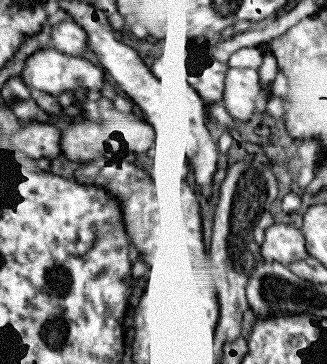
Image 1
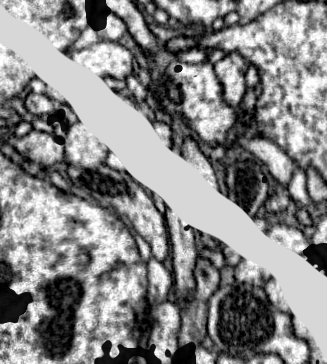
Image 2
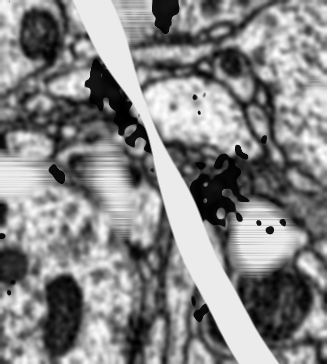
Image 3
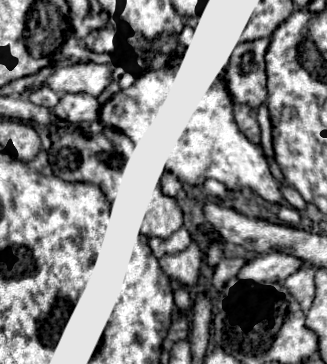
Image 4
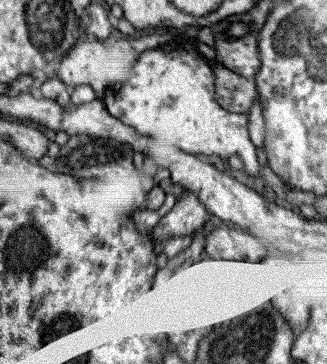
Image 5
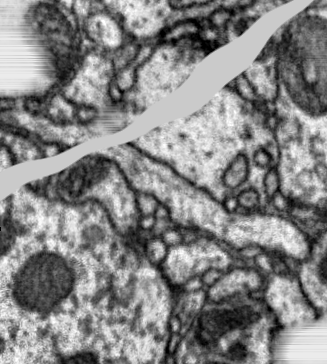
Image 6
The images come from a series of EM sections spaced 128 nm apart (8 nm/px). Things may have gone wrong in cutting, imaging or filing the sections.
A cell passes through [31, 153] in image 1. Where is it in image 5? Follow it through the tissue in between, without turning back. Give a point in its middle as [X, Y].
[32, 142]

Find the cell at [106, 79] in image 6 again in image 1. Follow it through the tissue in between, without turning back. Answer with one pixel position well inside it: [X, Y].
[51, 71]

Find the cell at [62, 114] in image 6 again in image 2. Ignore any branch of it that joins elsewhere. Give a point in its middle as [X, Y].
[39, 104]

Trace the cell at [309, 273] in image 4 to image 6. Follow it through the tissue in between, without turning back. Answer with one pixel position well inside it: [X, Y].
[285, 295]

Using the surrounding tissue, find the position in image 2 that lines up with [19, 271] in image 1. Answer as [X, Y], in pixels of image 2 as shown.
[18, 283]

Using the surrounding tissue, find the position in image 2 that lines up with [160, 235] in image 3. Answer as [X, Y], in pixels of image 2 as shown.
[165, 245]

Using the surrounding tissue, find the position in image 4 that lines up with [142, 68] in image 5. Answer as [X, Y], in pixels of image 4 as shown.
[144, 84]

